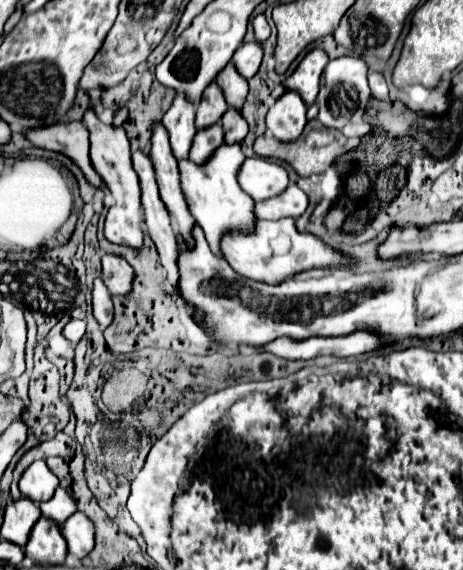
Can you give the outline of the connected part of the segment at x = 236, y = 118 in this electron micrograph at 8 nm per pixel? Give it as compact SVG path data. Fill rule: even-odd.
M228 108L228 112L220 118L220 124L224 126L224 142L236 144L242 142L248 134L248 122L244 120L242 112L236 108Z

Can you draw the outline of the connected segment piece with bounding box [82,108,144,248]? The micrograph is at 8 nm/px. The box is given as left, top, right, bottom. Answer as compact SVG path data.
M88 108L84 112L82 122L86 124L86 128L90 132L90 160L92 160L92 166L94 166L94 170L98 172L98 176L102 178L102 182L106 184L106 188L110 190L110 194L114 198L114 206L108 210L108 216L106 216L104 236L114 244L140 248L142 238L144 238L142 222L140 222L140 184L138 184L138 176L132 168L130 142L126 138L126 130L124 130L124 126L106 126L104 122L100 122L100 118L96 116L96 112L92 108Z

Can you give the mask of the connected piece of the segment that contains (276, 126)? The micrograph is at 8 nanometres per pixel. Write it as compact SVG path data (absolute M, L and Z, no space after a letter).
M284 92L268 110L266 126L280 142L296 140L306 126L306 104L298 92Z

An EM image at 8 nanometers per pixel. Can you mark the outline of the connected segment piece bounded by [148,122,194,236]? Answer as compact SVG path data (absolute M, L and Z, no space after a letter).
M162 122L152 124L150 136L150 150L148 158L152 160L156 182L160 188L160 196L174 218L174 226L180 236L188 236L188 228L192 228L194 218L188 212L182 188L180 188L180 170L178 162L172 156L172 148L168 142L168 132Z

